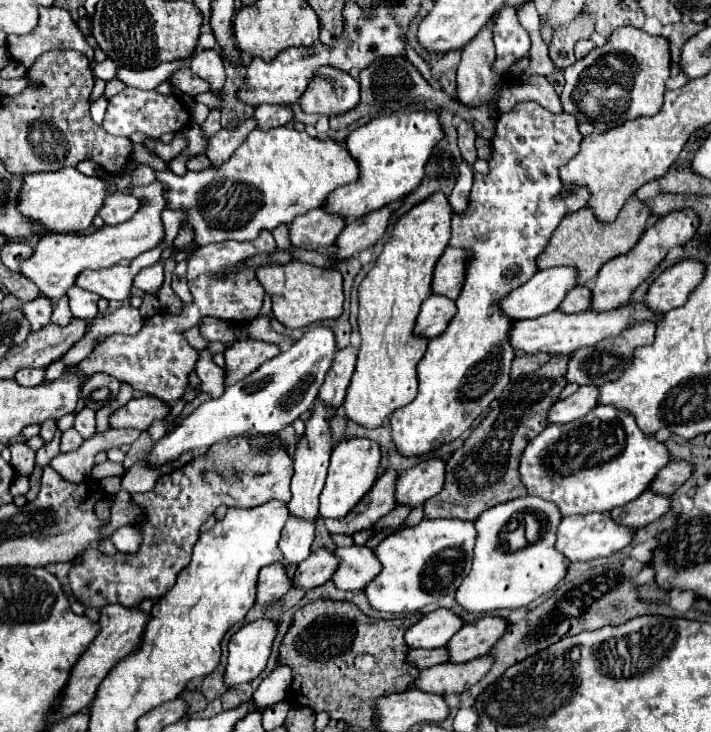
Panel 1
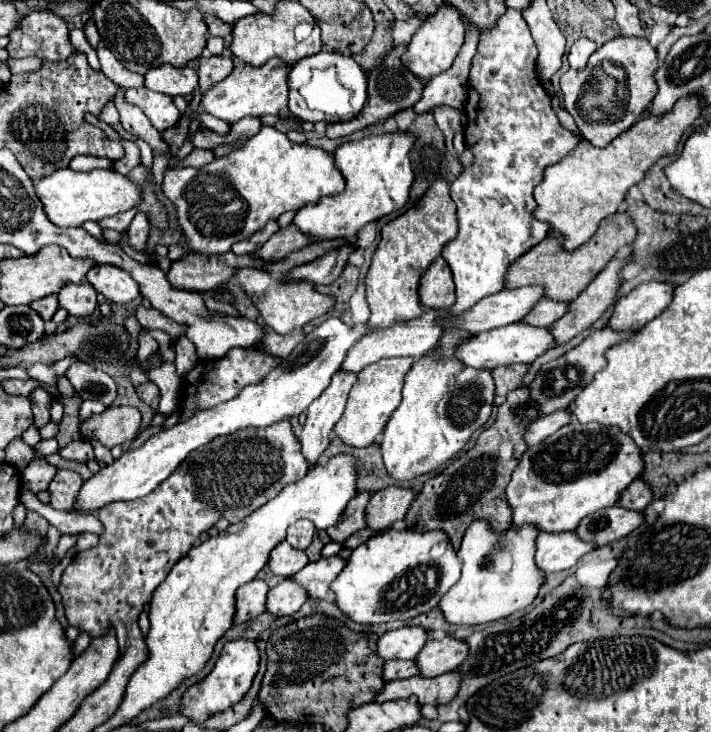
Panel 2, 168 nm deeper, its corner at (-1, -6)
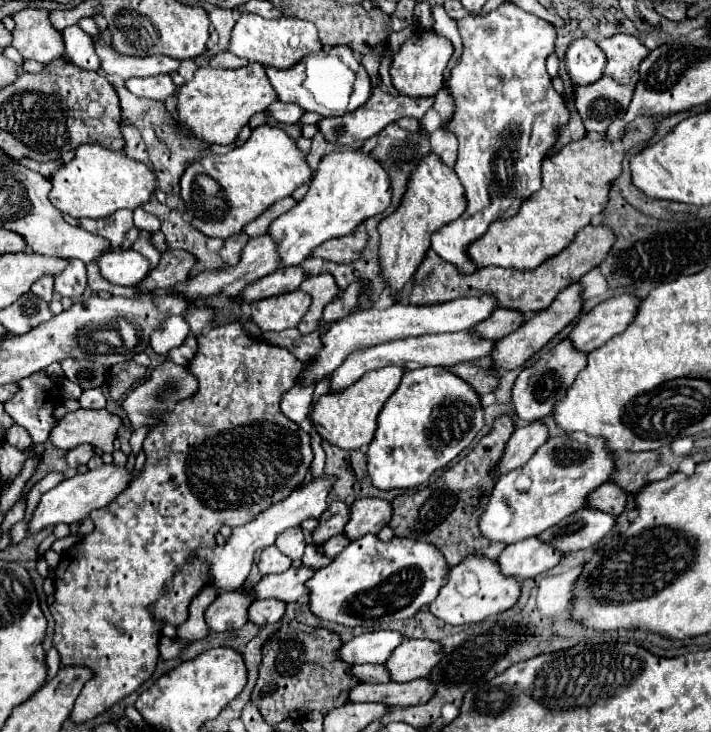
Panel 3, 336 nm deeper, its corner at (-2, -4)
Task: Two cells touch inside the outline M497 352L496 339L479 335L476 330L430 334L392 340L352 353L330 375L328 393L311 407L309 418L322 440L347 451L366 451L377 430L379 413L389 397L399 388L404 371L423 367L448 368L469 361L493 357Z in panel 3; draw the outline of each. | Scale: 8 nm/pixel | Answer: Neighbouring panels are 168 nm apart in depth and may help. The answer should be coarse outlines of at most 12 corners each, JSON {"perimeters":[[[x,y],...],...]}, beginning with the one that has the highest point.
{"perimeters":[[[476,330],[392,340],[352,353],[328,394],[366,372],[448,368],[493,357],[496,339]],[[404,369],[366,372],[323,394],[309,418],[322,440],[366,451]]]}

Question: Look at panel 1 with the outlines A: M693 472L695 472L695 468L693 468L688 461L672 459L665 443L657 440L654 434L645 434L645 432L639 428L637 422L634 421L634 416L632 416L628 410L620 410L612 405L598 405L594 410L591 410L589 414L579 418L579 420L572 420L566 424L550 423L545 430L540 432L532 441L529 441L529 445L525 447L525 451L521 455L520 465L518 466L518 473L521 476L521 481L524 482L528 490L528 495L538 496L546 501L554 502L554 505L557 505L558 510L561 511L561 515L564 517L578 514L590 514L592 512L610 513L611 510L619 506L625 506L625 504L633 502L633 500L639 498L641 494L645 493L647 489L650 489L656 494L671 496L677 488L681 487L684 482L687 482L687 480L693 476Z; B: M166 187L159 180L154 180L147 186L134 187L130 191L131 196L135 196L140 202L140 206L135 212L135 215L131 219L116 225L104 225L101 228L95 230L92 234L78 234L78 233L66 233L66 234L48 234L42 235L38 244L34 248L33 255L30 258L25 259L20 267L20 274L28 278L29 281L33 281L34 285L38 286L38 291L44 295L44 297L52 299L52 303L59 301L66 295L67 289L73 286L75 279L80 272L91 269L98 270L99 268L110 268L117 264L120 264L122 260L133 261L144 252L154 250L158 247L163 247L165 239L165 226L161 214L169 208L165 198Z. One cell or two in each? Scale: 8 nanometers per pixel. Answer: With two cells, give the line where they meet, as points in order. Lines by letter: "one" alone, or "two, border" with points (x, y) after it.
A: two, border (672, 459), (652, 479), (649, 483), (650, 488)
B: one

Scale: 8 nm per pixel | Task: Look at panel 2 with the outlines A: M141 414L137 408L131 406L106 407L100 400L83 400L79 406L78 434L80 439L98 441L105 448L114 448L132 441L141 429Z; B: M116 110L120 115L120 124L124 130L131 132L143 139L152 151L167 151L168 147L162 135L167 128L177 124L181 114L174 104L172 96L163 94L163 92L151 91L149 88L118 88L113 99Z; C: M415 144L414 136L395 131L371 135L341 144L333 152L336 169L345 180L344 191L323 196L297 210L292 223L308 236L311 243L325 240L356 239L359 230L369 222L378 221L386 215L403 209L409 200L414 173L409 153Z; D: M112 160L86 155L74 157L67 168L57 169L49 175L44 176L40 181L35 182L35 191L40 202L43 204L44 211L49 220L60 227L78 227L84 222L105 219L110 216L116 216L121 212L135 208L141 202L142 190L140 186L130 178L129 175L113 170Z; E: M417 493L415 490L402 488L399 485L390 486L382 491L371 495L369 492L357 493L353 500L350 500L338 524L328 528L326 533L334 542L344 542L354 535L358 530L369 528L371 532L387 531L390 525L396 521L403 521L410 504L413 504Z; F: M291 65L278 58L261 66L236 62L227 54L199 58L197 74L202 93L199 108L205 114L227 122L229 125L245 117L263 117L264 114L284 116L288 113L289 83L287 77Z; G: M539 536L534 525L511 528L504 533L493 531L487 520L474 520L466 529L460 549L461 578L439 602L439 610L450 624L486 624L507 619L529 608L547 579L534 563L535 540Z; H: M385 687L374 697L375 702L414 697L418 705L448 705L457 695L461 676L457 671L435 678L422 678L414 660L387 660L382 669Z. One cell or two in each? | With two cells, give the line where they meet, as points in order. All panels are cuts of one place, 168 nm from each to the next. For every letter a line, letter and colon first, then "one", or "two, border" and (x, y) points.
A: two, border (107, 407), (93, 414), (79, 421)
B: two, border (125, 89), (124, 98), (134, 104), (160, 133)
C: one
D: two, border (68, 167), (76, 171), (88, 171), (94, 167), (112, 169)
E: two, border (371, 495), (365, 506), (366, 527)
F: two, border (236, 62), (227, 74), (202, 93)
G: one
H: two, border (419, 675), (402, 678), (385, 682)

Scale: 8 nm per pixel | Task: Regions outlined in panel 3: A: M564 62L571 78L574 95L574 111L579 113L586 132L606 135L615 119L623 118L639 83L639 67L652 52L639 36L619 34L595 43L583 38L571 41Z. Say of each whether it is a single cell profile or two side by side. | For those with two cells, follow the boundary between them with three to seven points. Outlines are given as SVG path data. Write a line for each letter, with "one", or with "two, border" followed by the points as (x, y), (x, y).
A: two, border (598, 43), (598, 47), (605, 56), (604, 70), (595, 81), (573, 86)

